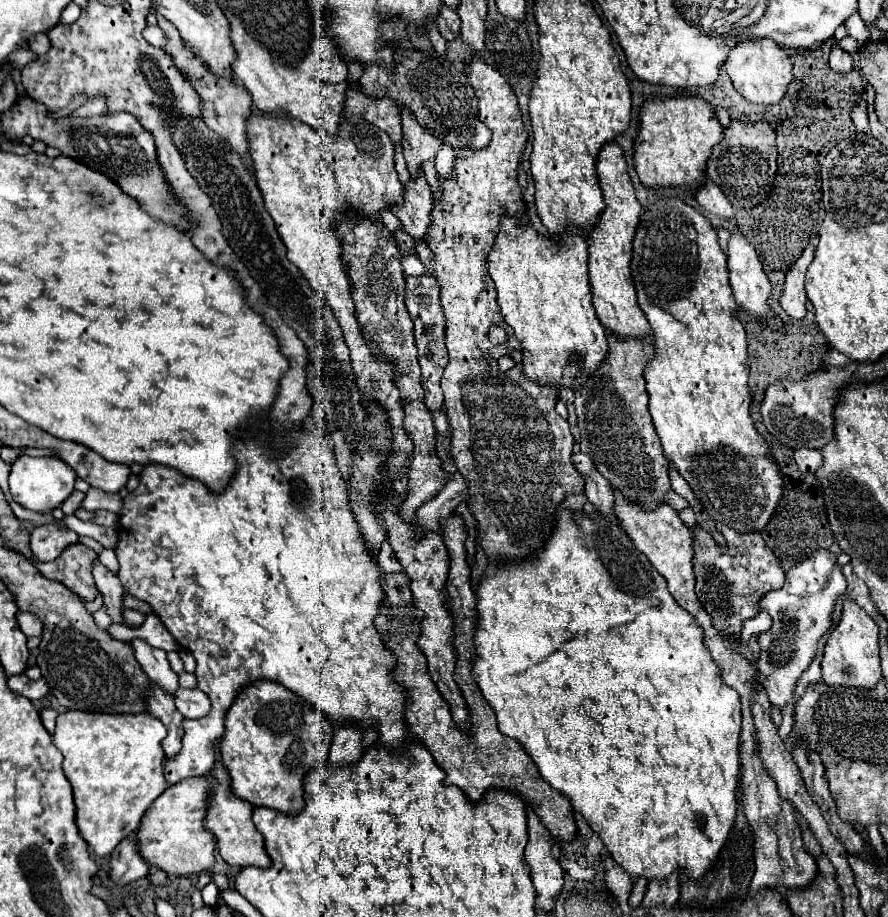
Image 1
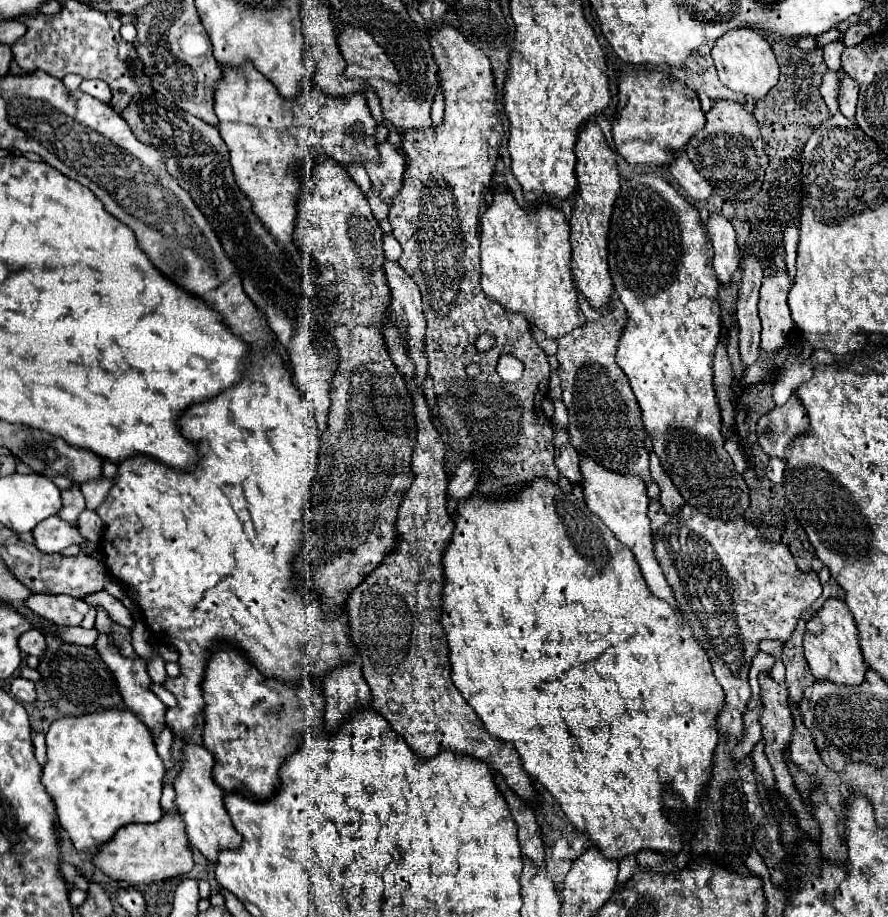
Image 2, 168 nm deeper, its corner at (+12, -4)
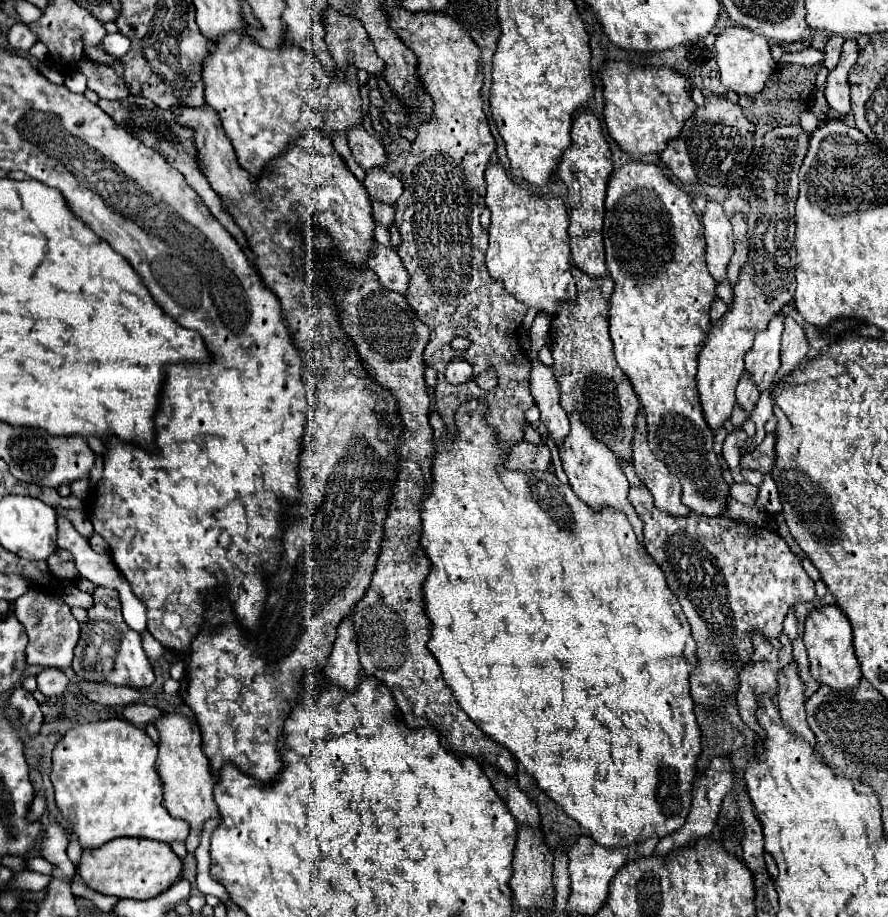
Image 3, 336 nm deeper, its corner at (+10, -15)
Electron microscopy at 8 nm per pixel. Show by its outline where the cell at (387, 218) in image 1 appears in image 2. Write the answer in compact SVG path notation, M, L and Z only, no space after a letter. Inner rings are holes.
M352 164L347 171L364 194L372 188L372 183L362 164Z

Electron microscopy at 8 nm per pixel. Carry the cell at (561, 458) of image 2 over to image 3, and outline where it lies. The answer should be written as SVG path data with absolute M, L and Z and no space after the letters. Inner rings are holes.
M529 359L531 365L531 395L541 413L541 423L551 433L553 441L559 443L569 431L569 419L559 403L559 383L551 367L543 365L539 359Z

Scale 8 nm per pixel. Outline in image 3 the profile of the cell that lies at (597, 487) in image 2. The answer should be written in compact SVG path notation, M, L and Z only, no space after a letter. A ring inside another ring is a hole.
M573 411L569 415L569 423L571 423L571 431L559 443L559 455L561 455L563 471L569 477L569 485L573 487L575 495L579 499L583 499L593 509L603 509L605 505L609 505L609 507L615 507L615 509L623 511L629 517L629 523L633 525L637 539L641 541L641 537L643 537L643 527L641 525L643 523L641 523L639 515L635 513L635 509L631 507L631 503L627 499L627 487L629 487L629 483L627 483L625 475L619 469L615 453L609 451L603 441L599 441L599 439L593 437L591 429L583 425L581 415L577 411Z

